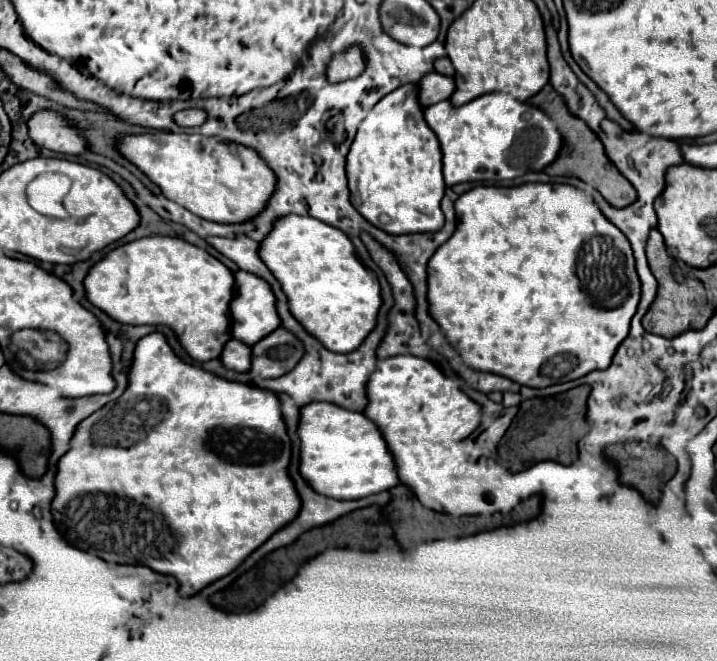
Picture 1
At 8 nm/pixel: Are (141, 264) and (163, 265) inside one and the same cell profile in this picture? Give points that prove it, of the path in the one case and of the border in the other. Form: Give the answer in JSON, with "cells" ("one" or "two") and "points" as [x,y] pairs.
{"cells":"one","points":[[152,263]]}

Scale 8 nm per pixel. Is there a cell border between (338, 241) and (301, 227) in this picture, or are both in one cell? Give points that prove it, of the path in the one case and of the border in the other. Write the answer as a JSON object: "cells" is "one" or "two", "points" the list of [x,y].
{"cells":"one","points":[[336,245]]}

